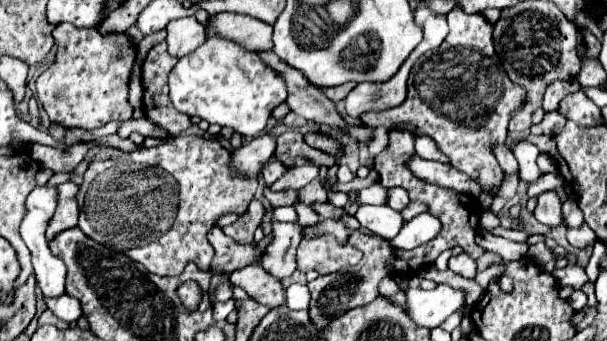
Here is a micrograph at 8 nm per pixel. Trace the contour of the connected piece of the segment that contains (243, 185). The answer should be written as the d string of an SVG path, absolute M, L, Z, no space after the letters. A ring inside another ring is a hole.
M180 135L174 143L170 145L160 145L160 147L150 147L150 149L142 149L142 151L134 151L134 153L124 153L120 149L114 149L114 147L106 147L102 145L100 141L90 141L92 147L88 149L88 155L90 157L90 163L88 163L88 169L84 171L82 175L82 185L78 189L78 195L76 195L76 201L80 205L80 217L78 217L78 227L90 237L94 239L96 243L102 243L114 251L122 251L126 257L130 257L132 261L138 261L142 263L148 271L152 273L158 273L158 275L180 275L184 265L188 261L196 261L198 267L202 267L202 271L210 271L210 263L212 263L212 257L214 257L214 249L212 245L208 243L208 231L212 227L218 225L218 219L222 215L228 215L228 213L236 213L236 215L244 215L246 213L246 207L250 205L250 201L254 199L254 193L258 189L258 181L256 179L246 179L246 177L238 177L238 175L232 175L230 169L228 169L228 161L230 161L230 155L228 151L216 141L216 139L206 139L206 137L200 137L200 135ZM172 181L174 185L178 183L178 213L176 213L176 219L170 227L170 189L172 189Z

